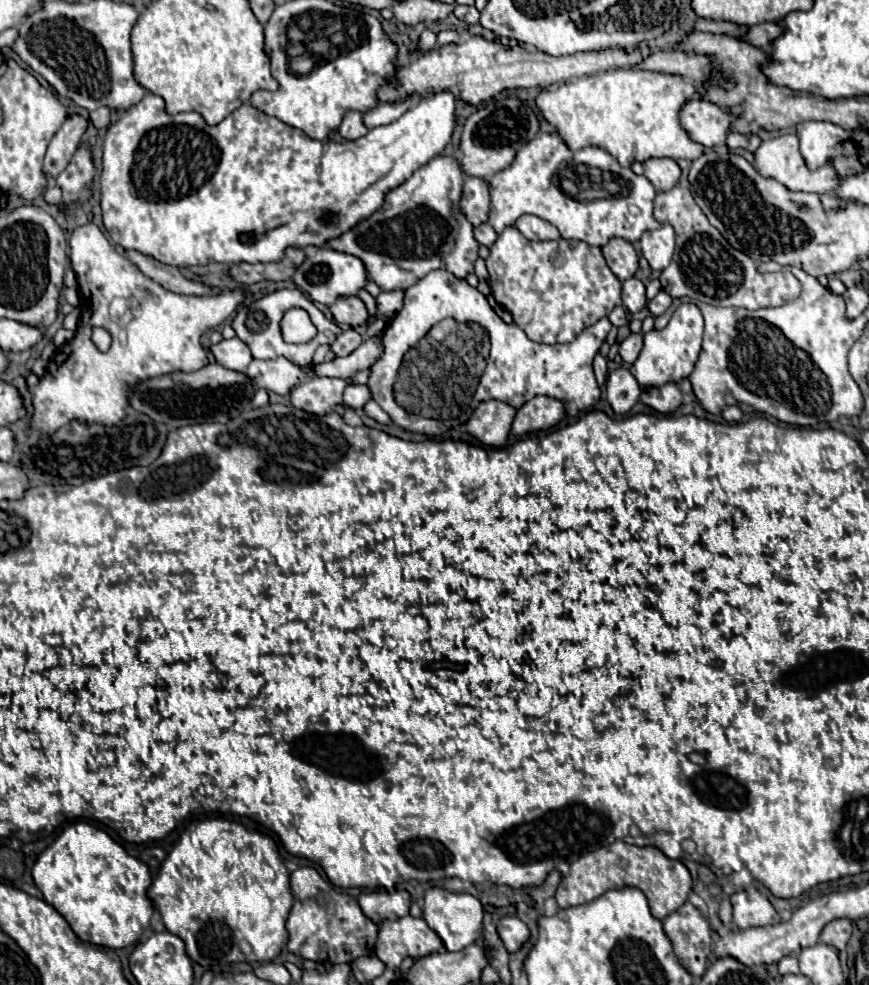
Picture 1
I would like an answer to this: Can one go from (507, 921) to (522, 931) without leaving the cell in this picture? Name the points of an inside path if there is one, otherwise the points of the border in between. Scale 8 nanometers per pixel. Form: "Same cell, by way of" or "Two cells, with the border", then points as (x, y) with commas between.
Same cell, by way of (515, 926)

